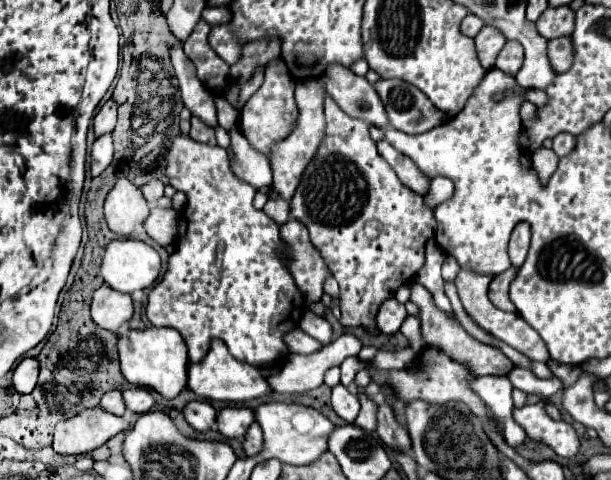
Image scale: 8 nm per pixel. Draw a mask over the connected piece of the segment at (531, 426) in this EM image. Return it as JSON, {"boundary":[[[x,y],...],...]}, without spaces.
{"boundary":[[[544,401],[526,405],[522,409],[512,409],[512,417],[530,439],[552,447],[560,457],[574,459],[578,455],[580,437],[576,429],[564,421],[554,421],[546,413]]]}

